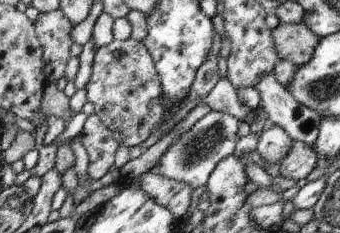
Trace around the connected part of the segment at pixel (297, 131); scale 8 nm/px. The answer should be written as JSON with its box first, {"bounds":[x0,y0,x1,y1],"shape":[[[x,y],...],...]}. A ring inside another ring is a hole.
{"bounds":[255,70,321,147],"shape":[[[274,70],[266,73],[255,86],[261,98],[261,107],[268,115],[268,124],[279,126],[293,142],[315,147],[321,115],[301,105],[273,77]]]}

